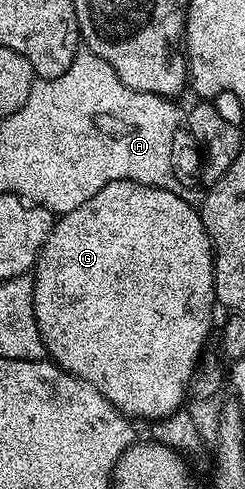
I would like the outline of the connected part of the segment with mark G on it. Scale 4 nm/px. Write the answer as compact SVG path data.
M132 180L109 182L89 202L81 202L77 210L62 213L52 223L51 233L45 238L39 259L33 269L35 289L33 290L33 310L37 318L39 333L47 348L47 356L59 367L73 374L78 380L84 380L93 386L109 403L128 418L136 421L154 422L184 407L183 400L188 399L187 387L193 374L193 366L198 364L199 355L208 347L207 335L211 332L211 311L217 308L215 299L215 258L211 250L211 239L203 225L200 209L185 202L177 194L164 188L154 188L148 184L138 184Z

